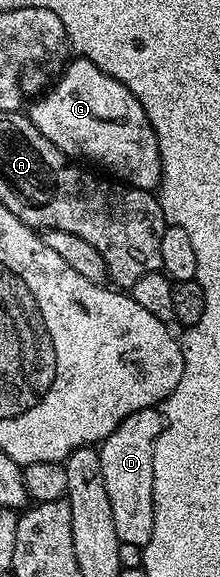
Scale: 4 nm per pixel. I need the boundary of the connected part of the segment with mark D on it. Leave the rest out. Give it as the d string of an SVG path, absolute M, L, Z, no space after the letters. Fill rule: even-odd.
M159 409L139 410L126 416L98 446L102 480L106 480L106 496L110 496L110 508L114 511L114 529L125 547L142 548L154 528L154 444L163 430L164 415Z

